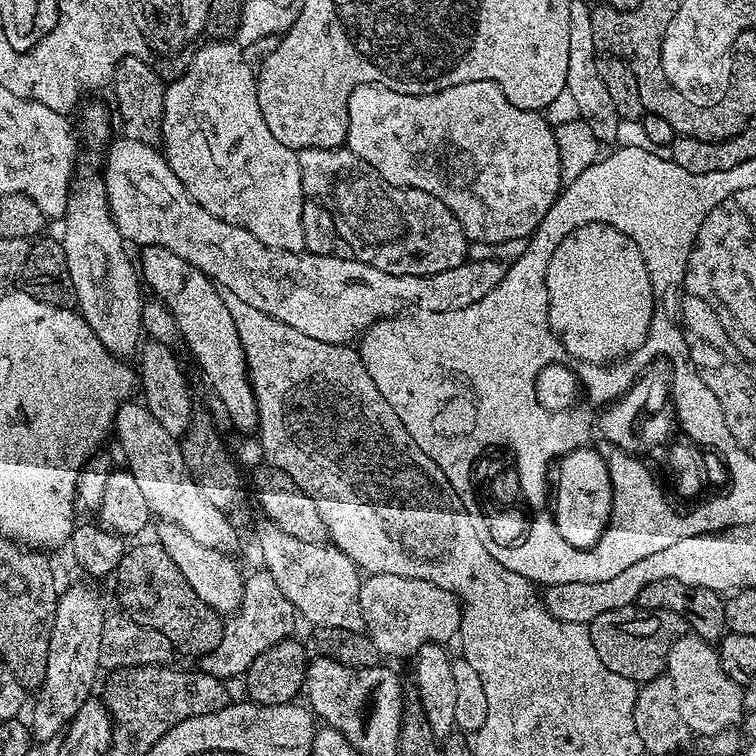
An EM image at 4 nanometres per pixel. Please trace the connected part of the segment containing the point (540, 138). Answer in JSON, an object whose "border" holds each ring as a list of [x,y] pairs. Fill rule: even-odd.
{"border":[[[483,80],[482,82],[462,82],[458,86],[450,86],[446,90],[438,90],[434,94],[402,94],[398,90],[383,88],[377,84],[360,84],[348,99],[348,138],[346,146],[363,164],[368,164],[386,182],[397,184],[399,188],[413,188],[422,190],[426,194],[434,194],[445,206],[452,210],[454,218],[464,231],[464,237],[468,241],[498,243],[507,242],[510,239],[528,240],[532,233],[536,231],[538,222],[546,218],[546,210],[554,206],[554,202],[560,196],[560,189],[565,183],[562,178],[562,162],[560,161],[560,151],[556,141],[556,133],[553,125],[544,119],[540,112],[530,110],[518,110],[518,106],[510,106],[506,102],[506,94],[493,80]]]}

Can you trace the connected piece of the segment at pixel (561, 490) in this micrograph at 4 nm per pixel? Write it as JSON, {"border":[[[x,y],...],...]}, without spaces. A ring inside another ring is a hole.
{"border":[[[583,449],[580,453],[568,452],[556,475],[553,512],[557,528],[563,537],[580,547],[590,547],[595,539],[600,538],[611,516],[611,489],[604,467],[596,459],[594,449],[590,452]]]}

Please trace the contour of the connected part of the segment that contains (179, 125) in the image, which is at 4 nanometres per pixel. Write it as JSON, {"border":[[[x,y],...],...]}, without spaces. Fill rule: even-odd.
{"border":[[[212,42],[206,50],[197,47],[196,57],[188,69],[164,89],[164,113],[160,119],[162,151],[170,170],[178,174],[178,182],[214,218],[230,222],[258,238],[271,248],[283,252],[304,252],[302,206],[306,197],[302,190],[302,174],[297,149],[288,148],[266,126],[262,110],[258,110],[256,72],[244,61],[245,53],[232,42]]]}

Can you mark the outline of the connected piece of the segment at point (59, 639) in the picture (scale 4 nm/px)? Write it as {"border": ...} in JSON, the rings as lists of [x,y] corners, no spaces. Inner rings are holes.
{"border":[[[76,584],[73,588],[68,588],[59,593],[56,602],[56,617],[52,623],[52,633],[50,634],[50,654],[46,658],[46,678],[40,683],[38,691],[35,693],[36,701],[32,704],[32,729],[33,741],[43,742],[55,740],[67,729],[68,723],[82,710],[82,702],[86,702],[93,695],[92,687],[96,684],[96,672],[101,671],[98,649],[102,643],[102,626],[106,609],[100,605],[100,600],[96,597],[96,592],[92,588],[87,588],[84,584]]]}

